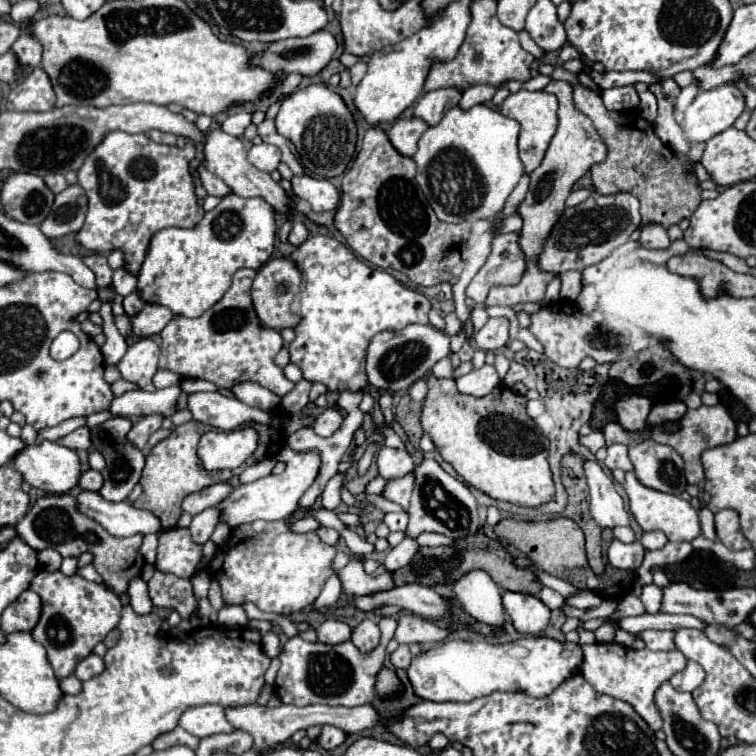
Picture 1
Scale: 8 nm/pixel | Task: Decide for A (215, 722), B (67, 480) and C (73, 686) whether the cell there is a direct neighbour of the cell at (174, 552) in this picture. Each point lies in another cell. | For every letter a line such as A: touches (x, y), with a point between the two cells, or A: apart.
A: apart
B: apart
C: apart

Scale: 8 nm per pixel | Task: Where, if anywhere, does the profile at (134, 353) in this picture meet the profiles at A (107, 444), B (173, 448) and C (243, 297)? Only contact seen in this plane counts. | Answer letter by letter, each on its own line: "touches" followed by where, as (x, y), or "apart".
A: apart
B: apart
C: touches (159, 353)

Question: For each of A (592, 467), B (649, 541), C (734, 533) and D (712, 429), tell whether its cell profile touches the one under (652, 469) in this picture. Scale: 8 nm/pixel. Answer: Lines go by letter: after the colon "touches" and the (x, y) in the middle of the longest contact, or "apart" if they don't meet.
A: apart
B: apart
C: apart
D: touches (675, 451)

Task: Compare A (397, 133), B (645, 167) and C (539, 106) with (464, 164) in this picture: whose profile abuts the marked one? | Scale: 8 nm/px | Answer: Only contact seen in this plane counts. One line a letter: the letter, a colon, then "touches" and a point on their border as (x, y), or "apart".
A: touches (417, 141)
B: apart
C: touches (517, 138)

